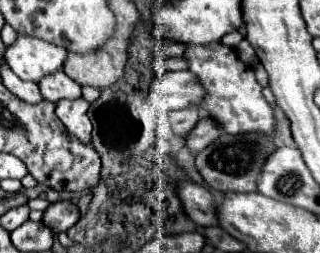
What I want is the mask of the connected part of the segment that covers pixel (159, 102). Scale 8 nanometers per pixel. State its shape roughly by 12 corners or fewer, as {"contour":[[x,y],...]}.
{"contour":[[190,71],[160,75],[148,105],[186,109],[204,97]]}

